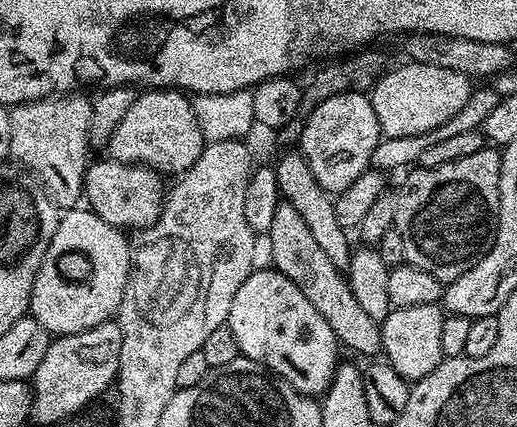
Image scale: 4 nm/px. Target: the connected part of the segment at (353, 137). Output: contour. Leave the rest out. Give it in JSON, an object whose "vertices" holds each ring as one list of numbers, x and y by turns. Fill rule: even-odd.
{"vertices":[[348,92,332,95,304,118,299,151,307,159,315,179,319,179,330,195,336,195,351,187,359,175,367,172,382,136,372,100,364,92]]}

